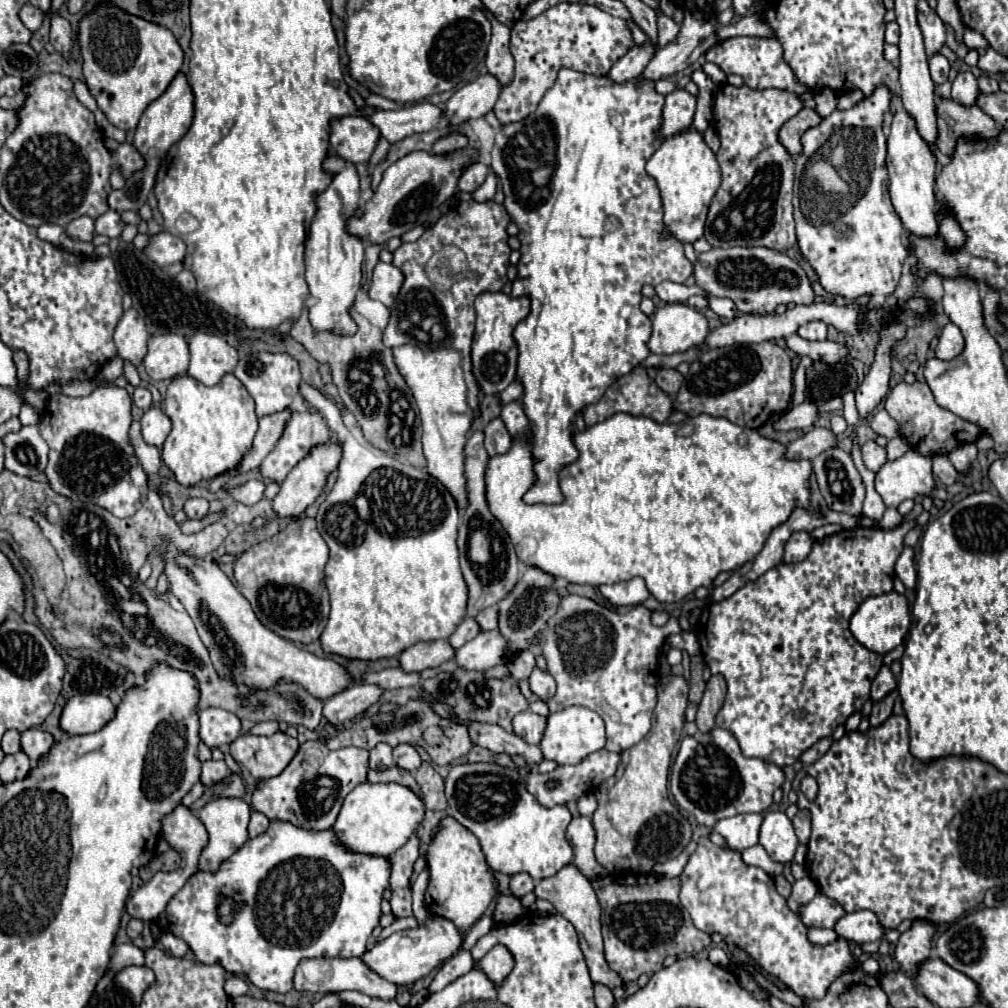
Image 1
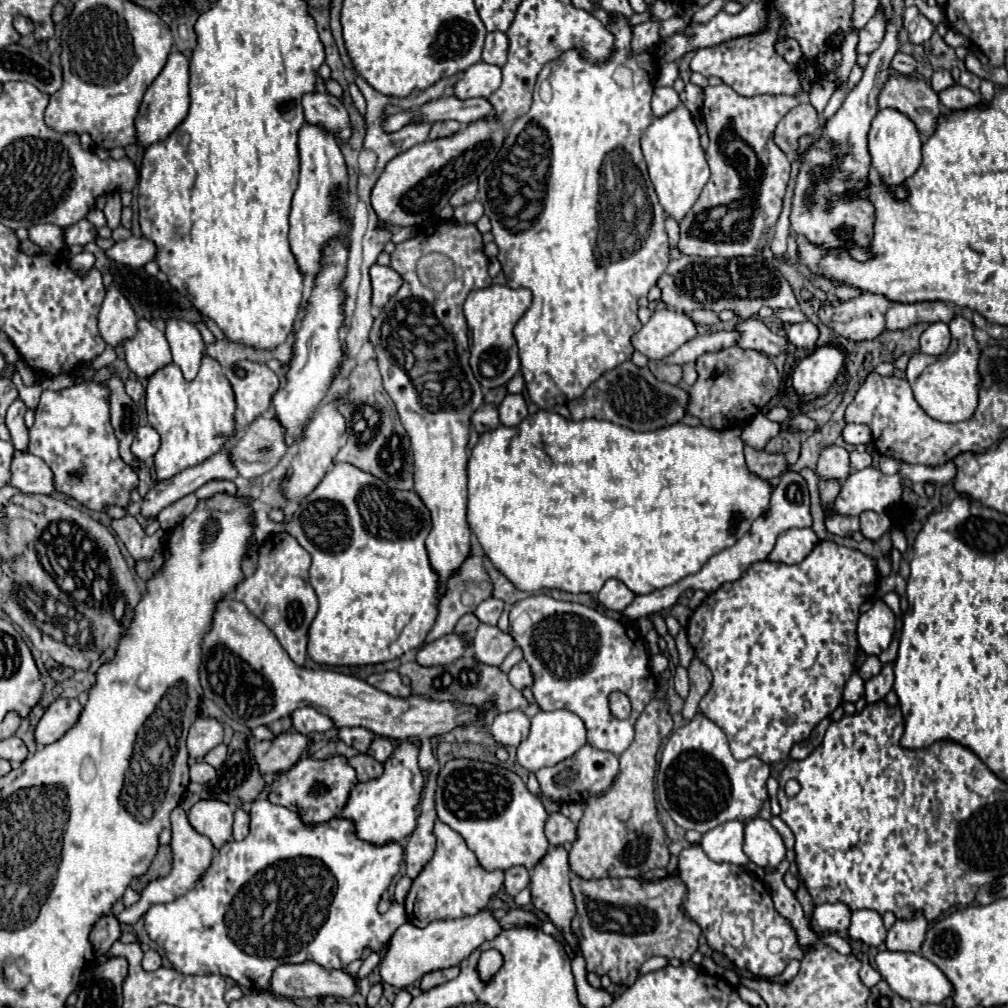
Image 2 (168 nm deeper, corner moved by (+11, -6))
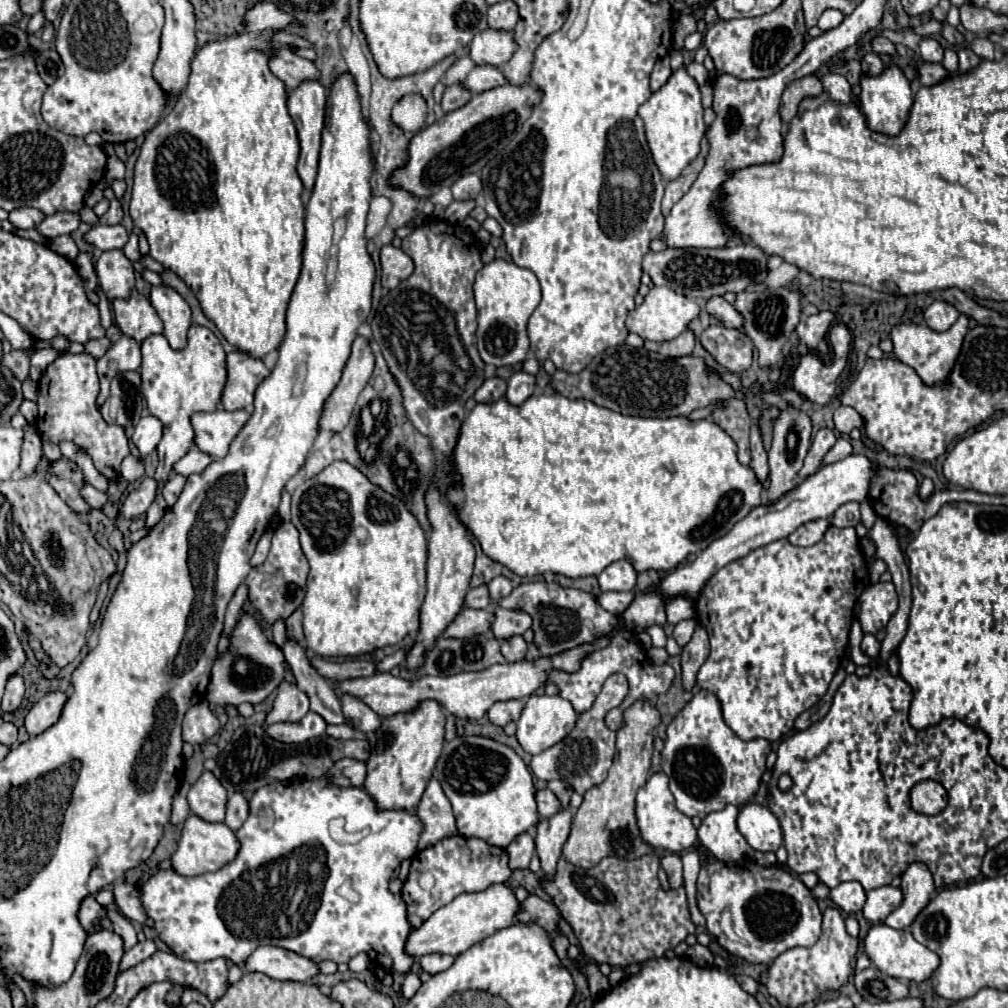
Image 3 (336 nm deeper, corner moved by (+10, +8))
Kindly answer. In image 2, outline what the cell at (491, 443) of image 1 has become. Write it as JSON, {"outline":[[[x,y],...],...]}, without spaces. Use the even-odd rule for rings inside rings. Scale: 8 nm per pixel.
{"outline":[[[484,403],[474,415],[472,415],[472,427],[478,431],[478,433],[484,433],[484,431],[492,431],[500,425],[500,419],[498,419],[498,409],[490,403]]]}

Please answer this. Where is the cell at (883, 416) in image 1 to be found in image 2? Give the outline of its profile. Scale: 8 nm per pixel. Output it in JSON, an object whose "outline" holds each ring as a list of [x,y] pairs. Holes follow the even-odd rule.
{"outline":[[[846,425],[842,429],[842,439],[848,445],[858,445],[858,443],[870,443],[872,441],[872,433],[868,431],[866,425]]]}

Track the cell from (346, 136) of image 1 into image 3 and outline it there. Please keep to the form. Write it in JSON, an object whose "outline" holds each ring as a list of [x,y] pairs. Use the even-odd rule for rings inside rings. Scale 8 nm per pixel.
{"outline":[[[275,49],[269,67],[287,85],[287,89],[297,89],[301,81],[321,81],[321,73],[317,73],[313,61],[307,61],[289,49]]]}

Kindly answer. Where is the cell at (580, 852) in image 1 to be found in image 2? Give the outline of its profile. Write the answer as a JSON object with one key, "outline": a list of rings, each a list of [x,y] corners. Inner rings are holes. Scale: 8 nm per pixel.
{"outline":[[[550,813],[548,821],[546,821],[546,839],[550,843],[550,847],[558,847],[564,843],[572,843],[576,839],[576,825],[564,817],[562,813]]]}

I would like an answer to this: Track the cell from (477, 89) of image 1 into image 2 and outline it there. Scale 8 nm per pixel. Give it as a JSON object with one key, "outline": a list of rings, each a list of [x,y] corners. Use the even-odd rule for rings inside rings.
{"outline":[[[484,61],[468,67],[454,87],[454,95],[460,99],[468,97],[490,97],[502,83],[502,69],[498,65],[490,65]]]}

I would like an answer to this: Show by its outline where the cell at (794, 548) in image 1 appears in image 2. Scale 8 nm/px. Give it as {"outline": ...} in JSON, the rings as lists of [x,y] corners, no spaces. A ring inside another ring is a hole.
{"outline":[[[788,529],[778,535],[772,553],[768,555],[770,561],[780,561],[786,565],[794,565],[806,559],[806,555],[814,549],[818,537],[812,529]]]}

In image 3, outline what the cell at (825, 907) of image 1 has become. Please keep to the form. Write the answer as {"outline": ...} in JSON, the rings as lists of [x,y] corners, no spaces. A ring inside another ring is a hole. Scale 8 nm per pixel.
{"outline":[[[857,881],[841,883],[829,893],[831,901],[845,913],[859,913],[865,903],[865,891]]]}

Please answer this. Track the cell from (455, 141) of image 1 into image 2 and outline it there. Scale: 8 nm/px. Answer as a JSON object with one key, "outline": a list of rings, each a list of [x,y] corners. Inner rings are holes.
{"outline":[[[436,121],[432,125],[432,131],[430,131],[430,139],[438,139],[438,137],[448,137],[448,135],[454,135],[462,125],[458,121]]]}

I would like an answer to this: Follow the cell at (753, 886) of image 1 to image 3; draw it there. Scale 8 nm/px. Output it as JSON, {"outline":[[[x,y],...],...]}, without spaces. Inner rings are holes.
{"outline":[[[697,847],[697,853],[701,857],[701,871],[699,871],[699,879],[697,879],[697,905],[699,905],[699,911],[707,919],[707,931],[713,933],[717,937],[719,945],[725,947],[729,953],[733,953],[749,963],[769,965],[783,951],[787,951],[791,947],[801,947],[801,945],[811,947],[819,939],[822,912],[817,909],[817,901],[811,897],[811,891],[799,879],[795,879],[789,871],[785,871],[783,867],[775,867],[775,865],[761,867],[753,859],[723,863],[723,861],[717,861],[713,855],[709,855],[709,851],[705,847]],[[726,908],[729,908],[732,914],[733,929],[737,933],[739,941],[727,939],[720,927],[721,915]]]}

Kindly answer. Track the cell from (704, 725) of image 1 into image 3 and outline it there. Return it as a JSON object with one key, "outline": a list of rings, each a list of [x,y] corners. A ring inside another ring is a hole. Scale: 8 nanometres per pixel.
{"outline":[[[697,625],[693,639],[683,647],[681,653],[681,667],[683,667],[683,687],[685,691],[693,691],[695,687],[695,677],[699,667],[707,661],[709,657],[709,639],[707,631]]]}

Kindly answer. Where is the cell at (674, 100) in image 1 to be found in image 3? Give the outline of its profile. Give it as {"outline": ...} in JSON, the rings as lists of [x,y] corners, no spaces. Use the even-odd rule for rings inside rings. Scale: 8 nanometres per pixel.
{"outline":[[[663,57],[655,63],[655,69],[651,73],[651,91],[661,89],[661,85],[665,85],[665,81],[671,77],[671,65],[669,65],[669,57]]]}

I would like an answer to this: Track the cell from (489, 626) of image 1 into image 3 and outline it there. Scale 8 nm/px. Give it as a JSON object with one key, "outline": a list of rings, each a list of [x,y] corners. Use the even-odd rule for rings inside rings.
{"outline":[[[495,577],[489,585],[489,597],[493,603],[499,603],[503,597],[507,597],[511,593],[511,581],[505,579],[505,577]]]}

